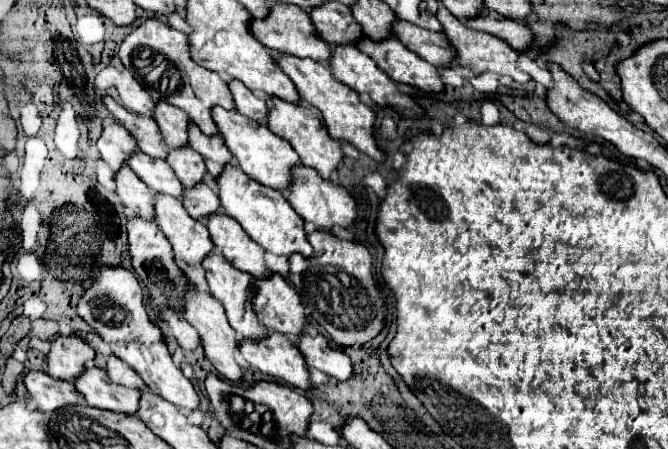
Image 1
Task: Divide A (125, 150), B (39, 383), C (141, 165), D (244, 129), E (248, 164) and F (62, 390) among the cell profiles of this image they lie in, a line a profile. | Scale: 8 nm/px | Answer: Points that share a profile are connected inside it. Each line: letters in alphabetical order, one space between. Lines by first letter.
A
B F
C
D E

